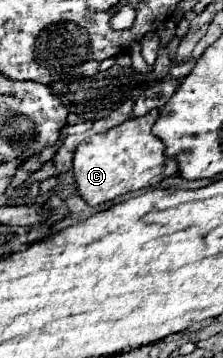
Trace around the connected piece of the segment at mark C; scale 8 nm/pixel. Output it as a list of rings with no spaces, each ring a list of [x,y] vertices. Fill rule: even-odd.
[[[153,109],[144,116],[128,119],[118,127],[108,129],[106,133],[92,135],[76,147],[72,173],[76,177],[76,191],[84,201],[90,205],[100,205],[120,195],[156,185],[178,173],[178,163],[164,157],[164,143],[151,132],[159,114],[158,109]]]

